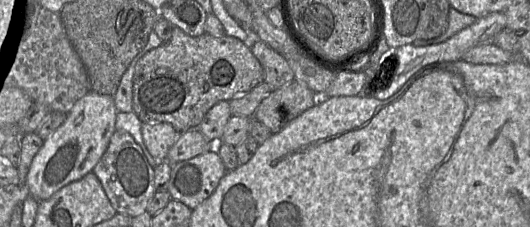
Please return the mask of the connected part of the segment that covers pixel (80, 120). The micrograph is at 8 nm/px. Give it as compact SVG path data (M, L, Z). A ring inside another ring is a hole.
M90 91L78 100L64 124L44 141L34 157L25 181L29 195L38 201L47 200L64 186L92 172L116 131L117 113L112 96Z

